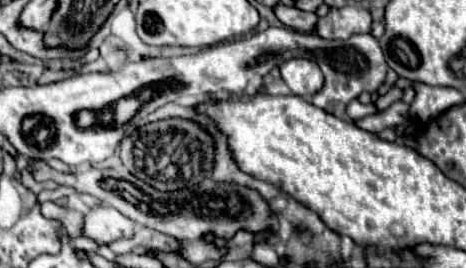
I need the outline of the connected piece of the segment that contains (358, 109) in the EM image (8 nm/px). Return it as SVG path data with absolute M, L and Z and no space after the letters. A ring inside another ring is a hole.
M353 100L353 102L347 106L347 116L349 116L351 120L361 120L361 118L365 118L365 116L369 116L369 114L377 114L377 112L379 112L379 110L377 110L375 104L365 106L365 104L361 104L359 100Z

